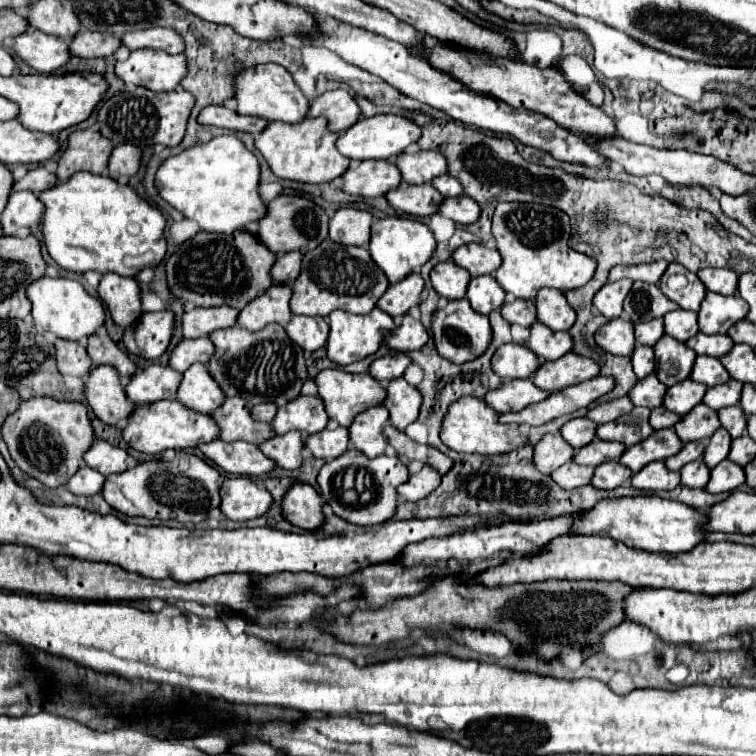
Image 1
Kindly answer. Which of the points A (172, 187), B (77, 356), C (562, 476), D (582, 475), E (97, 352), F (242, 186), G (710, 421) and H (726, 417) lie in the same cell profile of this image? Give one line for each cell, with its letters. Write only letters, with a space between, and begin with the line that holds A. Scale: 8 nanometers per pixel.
A F
B
C D
E
G
H

